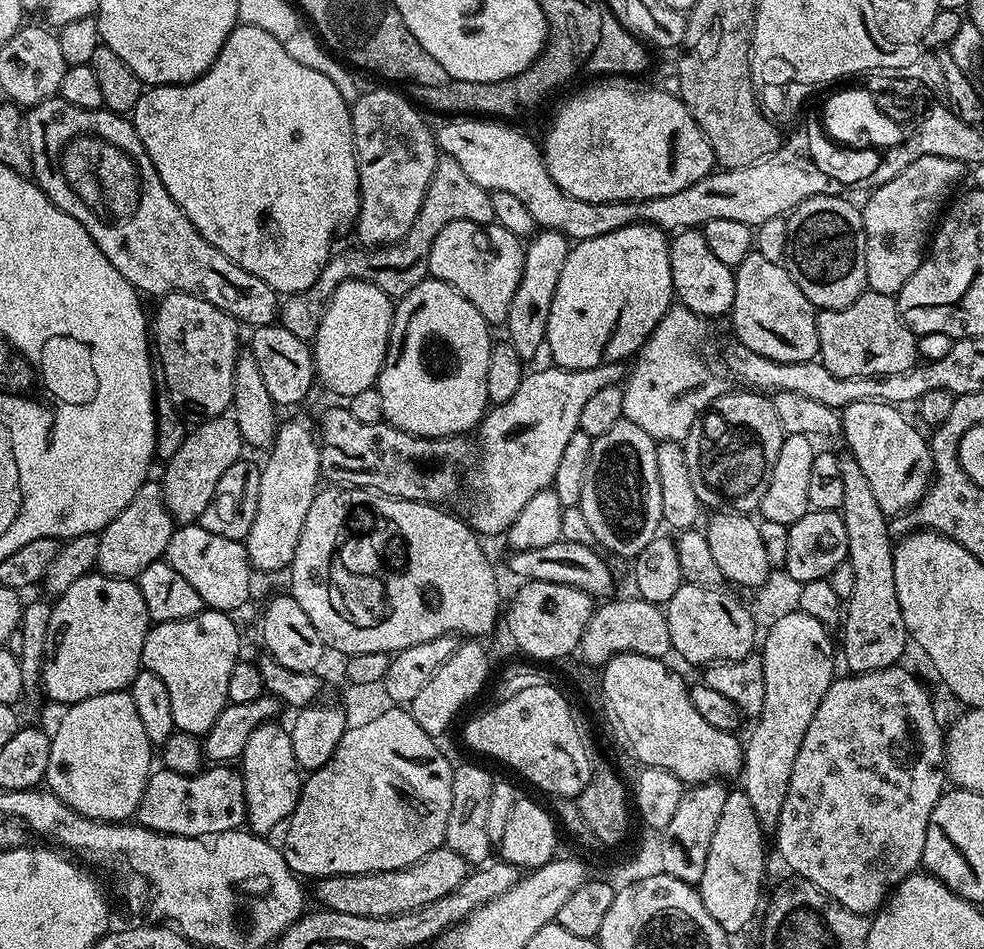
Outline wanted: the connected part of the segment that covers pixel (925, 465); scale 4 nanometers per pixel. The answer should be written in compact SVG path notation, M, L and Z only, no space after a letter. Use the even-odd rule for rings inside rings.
M863 400L854 402L842 409L844 425L843 443L848 443L847 451L862 466L862 474L870 481L874 489L874 498L878 498L878 506L882 506L885 516L899 517L901 514L915 508L916 503L928 491L928 485L934 475L932 471L932 450L926 436L923 436L895 404L884 404L880 400Z

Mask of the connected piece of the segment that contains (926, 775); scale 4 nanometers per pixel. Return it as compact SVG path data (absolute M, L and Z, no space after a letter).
M904 666L842 676L833 679L830 690L826 690L826 698L822 698L810 726L806 726L806 738L802 738L802 750L798 750L798 758L794 758L794 770L790 774L790 790L786 790L786 802L782 802L782 814L776 823L774 839L781 858L788 863L789 873L801 876L806 882L818 886L818 890L822 890L830 898L849 908L851 912L872 914L889 899L895 885L903 882L907 876L921 867L926 846L926 826L930 822L930 814L938 798L946 791L944 770L946 732L942 724L940 728L939 722L936 721L936 708L932 705L927 690L904 669Z

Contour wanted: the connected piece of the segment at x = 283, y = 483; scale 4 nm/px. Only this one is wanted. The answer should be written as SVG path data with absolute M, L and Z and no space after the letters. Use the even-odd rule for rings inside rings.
M292 416L276 429L276 438L271 448L267 449L268 461L263 461L258 482L258 514L254 514L254 526L243 546L248 551L248 560L253 569L260 572L276 572L279 568L287 569L294 558L298 538L302 534L302 522L306 522L306 513L310 511L310 502L314 502L322 484L320 474L321 441L318 439L318 428L312 425L308 416Z

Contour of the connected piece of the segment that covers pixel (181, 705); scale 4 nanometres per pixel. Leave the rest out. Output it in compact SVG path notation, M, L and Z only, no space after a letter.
M205 610L185 620L149 627L140 663L162 678L170 694L170 714L174 714L176 728L181 732L203 737L229 704L226 686L230 670L234 670L241 655L240 632L232 619L229 613Z

